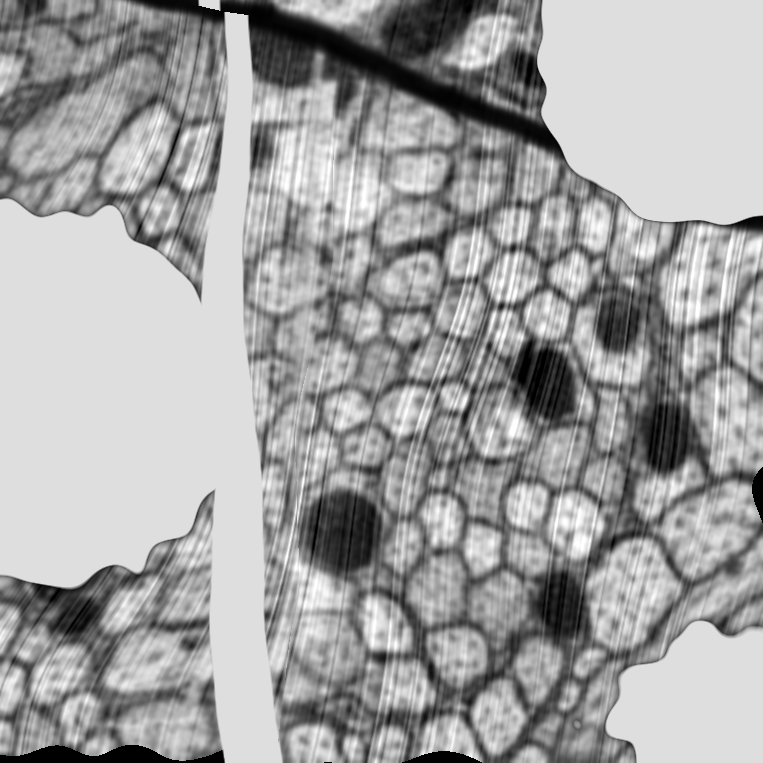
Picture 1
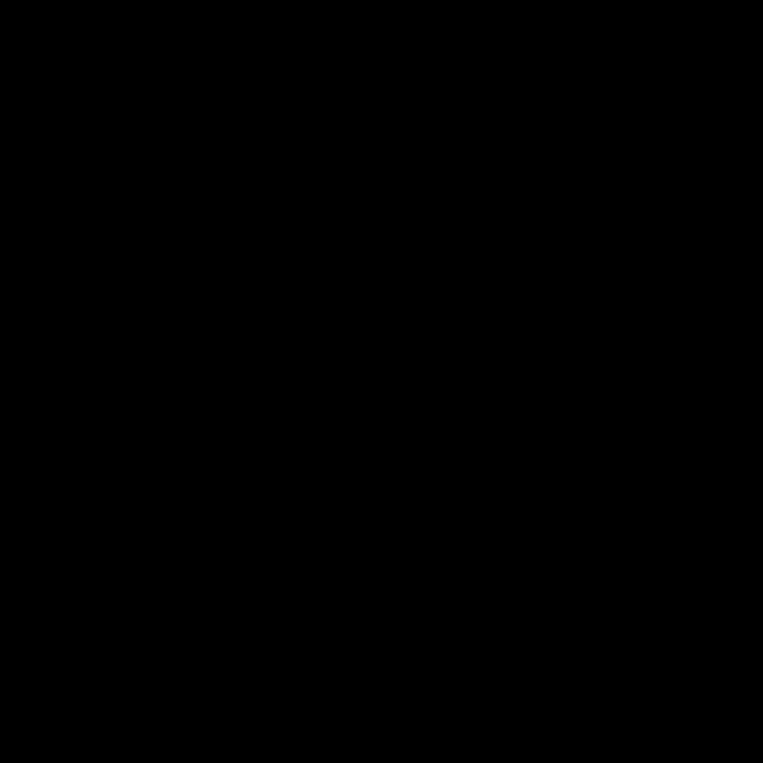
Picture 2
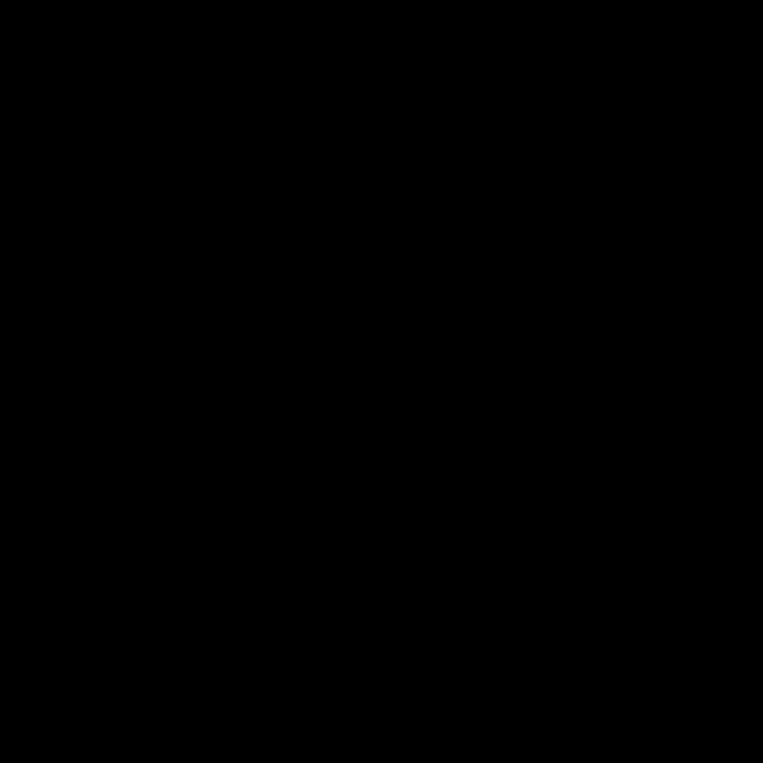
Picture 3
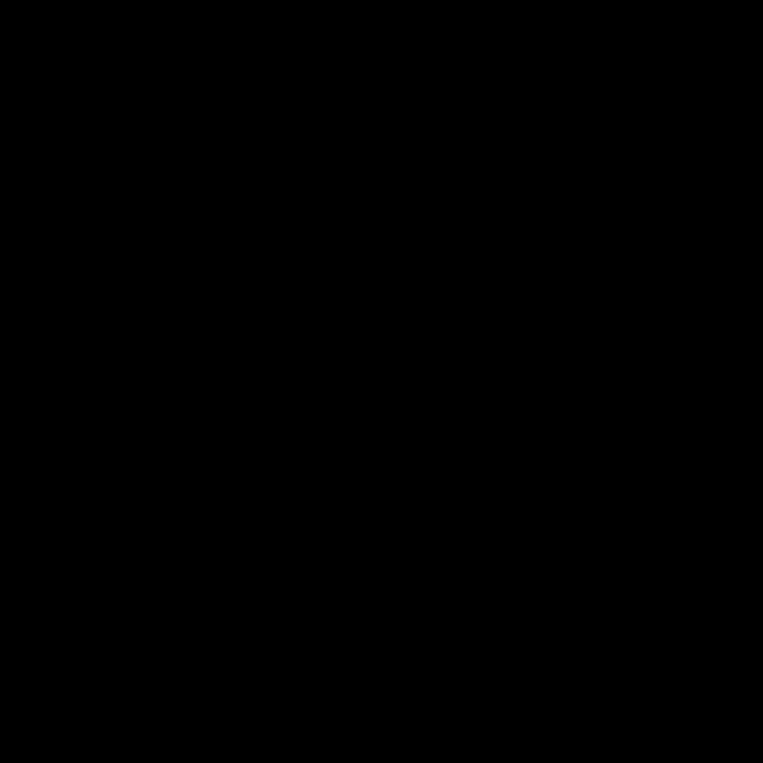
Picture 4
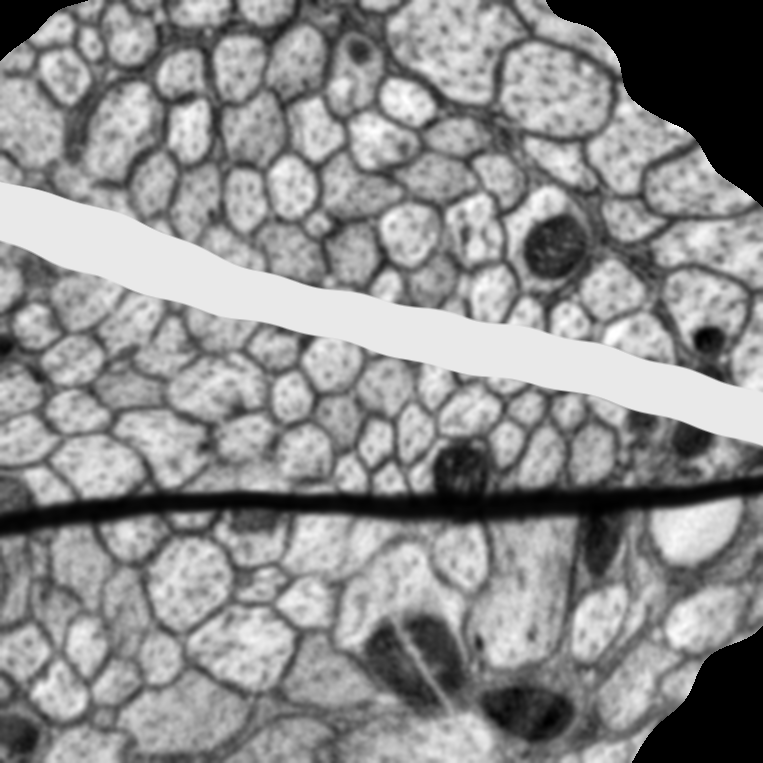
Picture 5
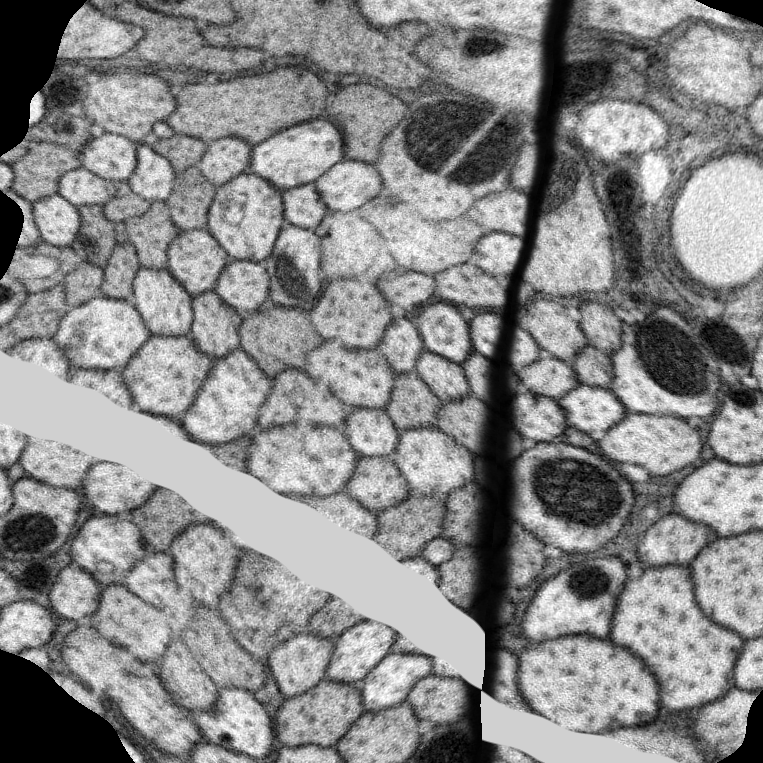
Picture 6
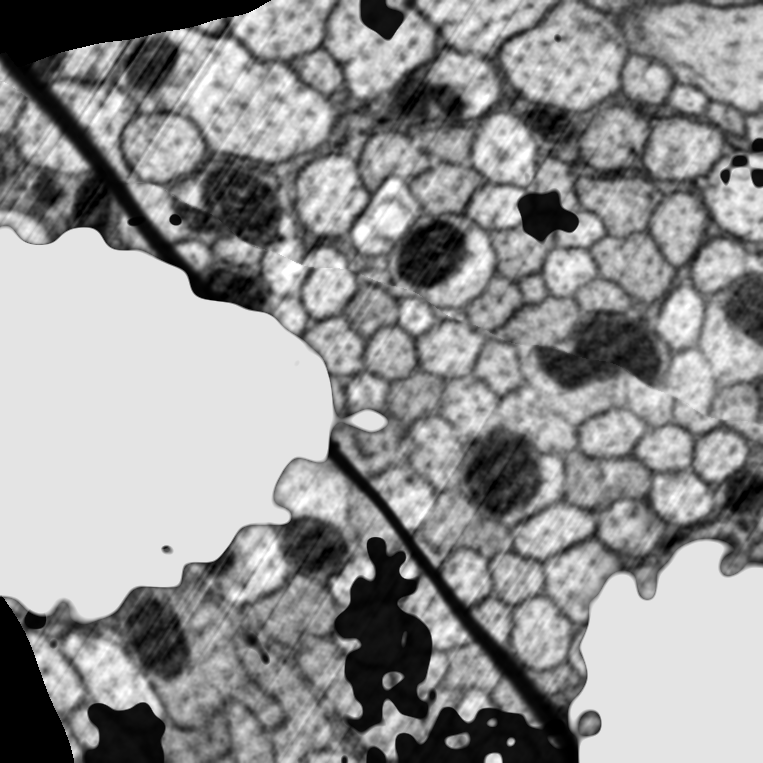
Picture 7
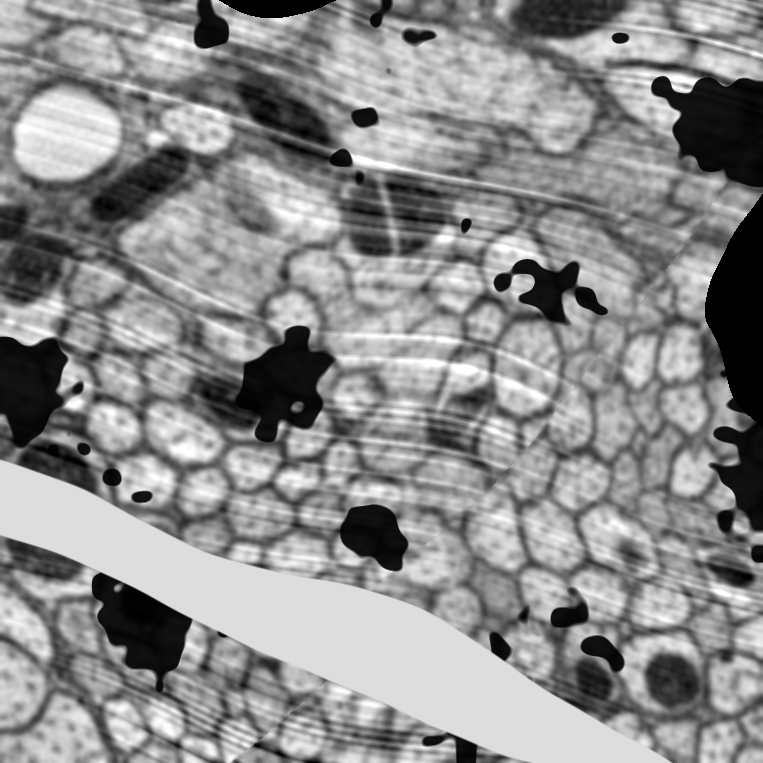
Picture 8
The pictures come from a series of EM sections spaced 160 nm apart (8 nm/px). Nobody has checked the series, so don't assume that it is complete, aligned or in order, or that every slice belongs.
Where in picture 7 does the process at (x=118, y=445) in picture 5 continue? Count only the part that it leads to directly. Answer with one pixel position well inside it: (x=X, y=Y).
(x=585, y=580)

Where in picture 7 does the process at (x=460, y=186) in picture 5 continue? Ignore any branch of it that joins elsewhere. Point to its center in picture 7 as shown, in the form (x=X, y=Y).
(x=444, y=187)

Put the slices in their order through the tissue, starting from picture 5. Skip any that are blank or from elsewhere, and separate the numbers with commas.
5, 8, 6, 1, 7

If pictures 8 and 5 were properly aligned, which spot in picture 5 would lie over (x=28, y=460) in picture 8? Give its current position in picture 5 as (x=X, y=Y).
(x=574, y=249)

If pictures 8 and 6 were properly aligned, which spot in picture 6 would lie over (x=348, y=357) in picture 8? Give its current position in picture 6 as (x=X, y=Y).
(x=439, y=262)

